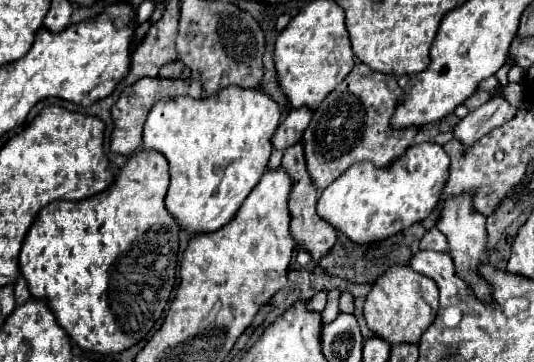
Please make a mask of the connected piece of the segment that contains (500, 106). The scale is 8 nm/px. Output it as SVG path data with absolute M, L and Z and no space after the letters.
M496 91L488 103L484 103L480 109L468 113L454 129L456 139L460 139L466 147L470 147L474 141L490 133L492 129L500 127L502 123L510 121L516 115L516 107L512 107L500 91Z

